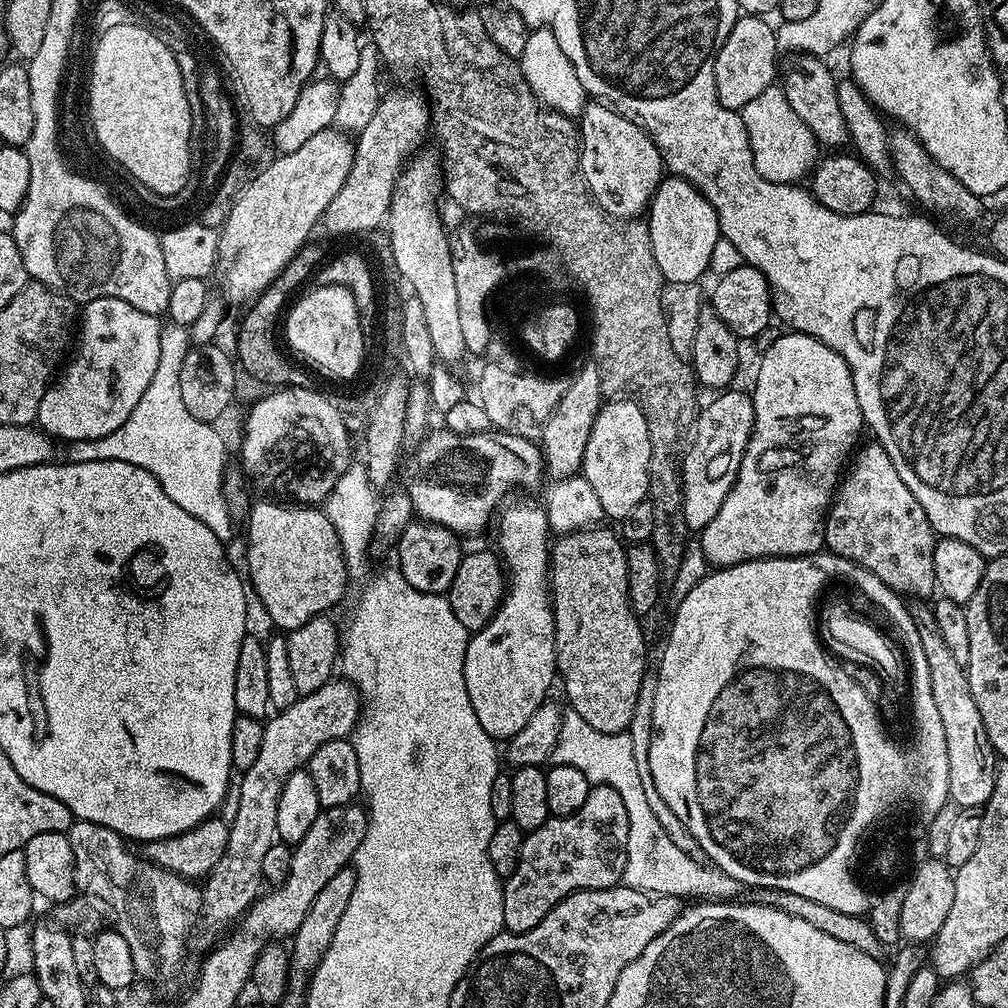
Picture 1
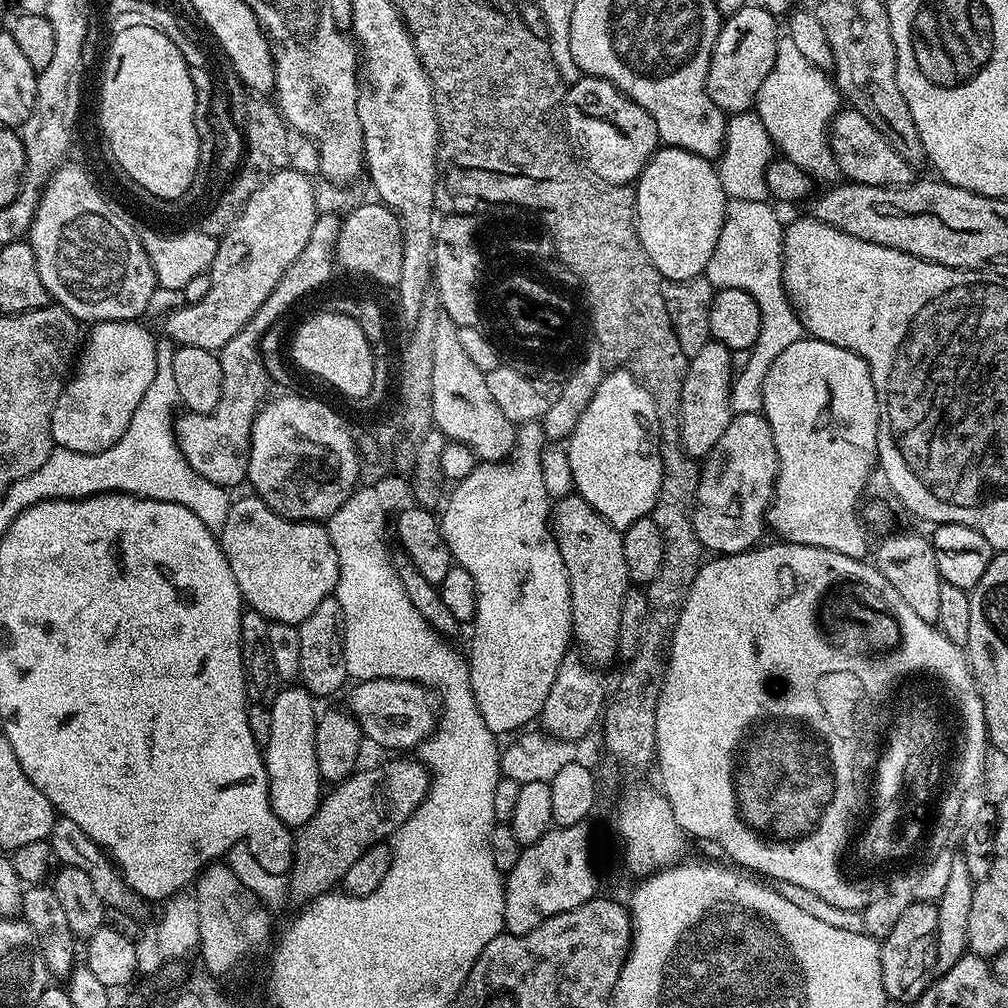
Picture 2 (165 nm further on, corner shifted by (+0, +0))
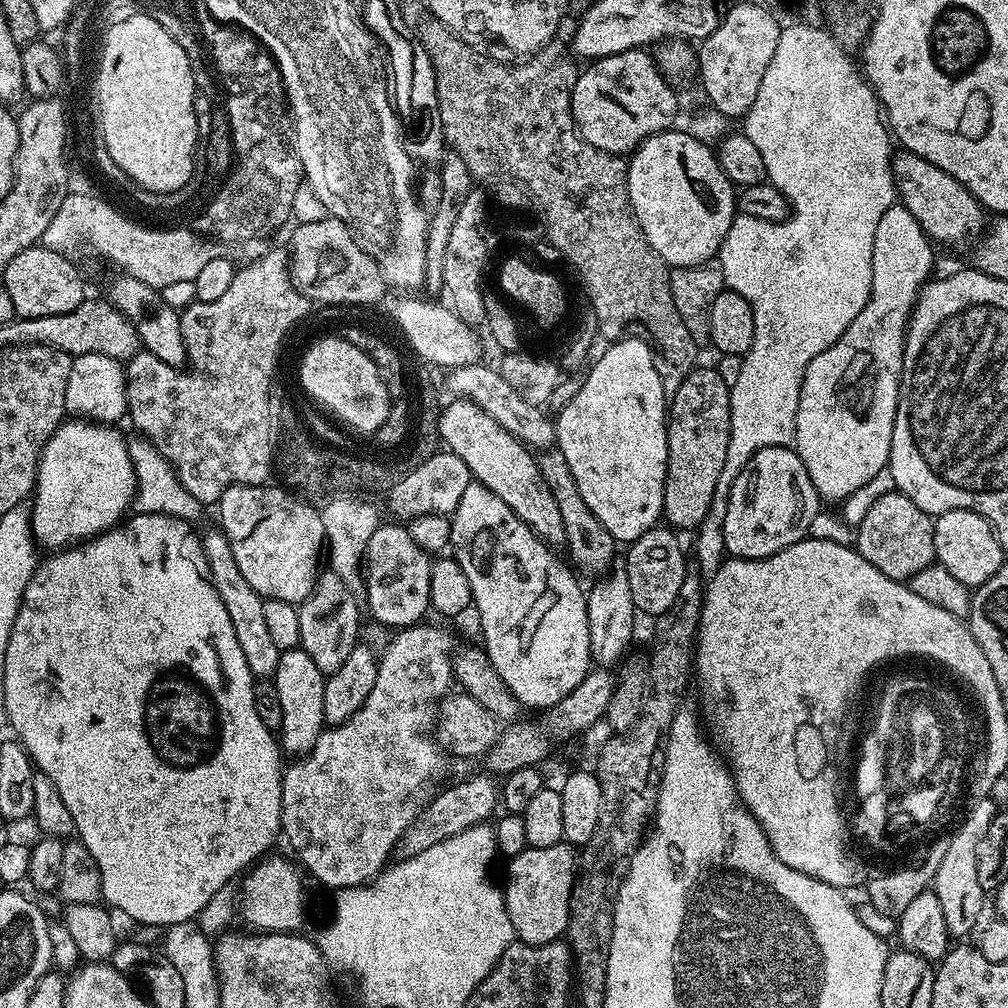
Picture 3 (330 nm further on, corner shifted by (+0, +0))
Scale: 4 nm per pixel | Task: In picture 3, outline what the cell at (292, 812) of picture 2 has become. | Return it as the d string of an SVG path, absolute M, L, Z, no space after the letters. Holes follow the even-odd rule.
M291 648L288 652L281 652L274 683L278 690L278 699L282 702L282 726L278 740L285 753L308 753L324 731L326 725L322 710L322 690L325 679L325 673L320 672L318 666L314 666L310 654L306 654L303 648Z

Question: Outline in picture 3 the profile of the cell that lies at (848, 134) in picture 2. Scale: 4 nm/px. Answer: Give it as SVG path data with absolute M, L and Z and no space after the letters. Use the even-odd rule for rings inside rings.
M903 150L895 153L892 162L892 174L896 178L896 194L899 203L904 205L914 218L918 218L918 226L927 234L928 239L940 244L964 244L975 241L986 228L986 209L978 203L974 194L958 178L950 178L946 170L938 170L926 158L913 152Z

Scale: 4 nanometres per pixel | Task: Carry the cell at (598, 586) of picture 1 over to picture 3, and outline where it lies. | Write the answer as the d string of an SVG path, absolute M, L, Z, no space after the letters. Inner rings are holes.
M551 446L539 453L538 463L542 478L546 478L546 486L550 486L550 494L554 494L554 502L558 504L558 515L562 518L564 531L563 547L568 548L567 559L584 572L607 573L613 567L612 559L616 556L618 542L606 531L602 522L594 518L590 506L586 506L582 499L582 494L578 494L578 482L574 482L574 474L570 474L570 466L566 466L566 454L562 454L560 448Z

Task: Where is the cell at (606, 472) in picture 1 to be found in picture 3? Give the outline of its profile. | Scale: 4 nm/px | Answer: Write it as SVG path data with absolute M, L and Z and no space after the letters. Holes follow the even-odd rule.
M625 338L609 343L605 347L604 353L595 357L594 363L587 369L582 390L578 390L578 394L574 394L574 398L570 398L570 402L558 413L554 421L556 428L554 444L555 447L562 450L562 454L566 454L566 466L570 466L570 474L574 474L574 482L578 482L578 494L582 494L582 499L586 502L586 506L590 506L594 518L598 518L598 522L602 522L602 526L617 542L637 540L639 536L646 534L651 528L657 527L661 523L664 514L664 483L668 465L666 393L662 386L662 378L656 369L655 355L646 341Z

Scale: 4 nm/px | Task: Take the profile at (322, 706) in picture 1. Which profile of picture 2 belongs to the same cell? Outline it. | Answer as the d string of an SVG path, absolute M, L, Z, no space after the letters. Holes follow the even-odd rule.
M374 678L358 680L347 689L347 711L352 713L358 722L360 731L369 741L372 740L380 748L412 748L419 749L422 741L432 735L437 713L434 704L428 701L429 689L412 680L391 680L390 678Z

